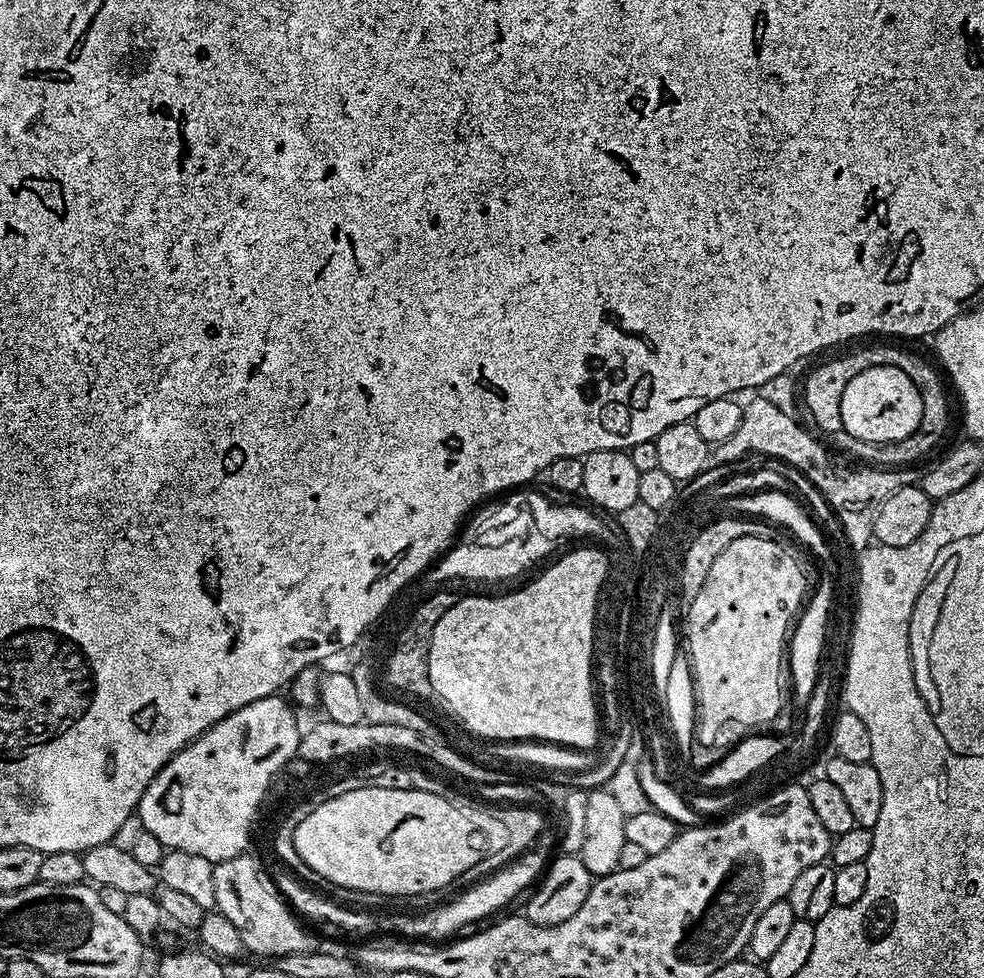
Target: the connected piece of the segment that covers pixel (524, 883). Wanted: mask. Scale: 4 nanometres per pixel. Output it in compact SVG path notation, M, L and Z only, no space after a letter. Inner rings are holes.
M537 843L531 850L525 851L500 871L493 872L491 876L480 880L479 883L465 888L459 895L452 898L454 900L432 907L423 914L398 917L396 928L400 932L397 933L404 938L423 938L429 942L444 942L464 930L459 930L459 928L464 928L467 924L472 924L475 920L480 920L483 916L488 916L491 912L506 907L523 888L531 889L537 883L541 873L545 871L550 855L548 856L547 846L542 843Z

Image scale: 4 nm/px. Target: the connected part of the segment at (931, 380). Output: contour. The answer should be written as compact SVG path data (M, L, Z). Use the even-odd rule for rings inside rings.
M860 348L857 352L848 352L845 356L836 356L825 364L819 364L817 363L802 380L802 384L832 384L832 392L820 392L820 396L812 392L812 405L806 409L807 415L812 416L812 424L817 429L824 425L824 396L842 396L842 390L846 390L846 382L850 382L854 374L862 374L862 370L870 370L874 366L894 366L902 370L902 374L910 378L910 382L914 382L924 403L920 429L916 431L915 436L906 437L898 445L899 451L904 451L904 460L908 463L905 465L912 466L915 460L922 459L943 438L944 431L948 428L948 396L944 393L945 381L941 373L939 371L936 373L922 357L915 356L912 352L903 352L900 348Z

